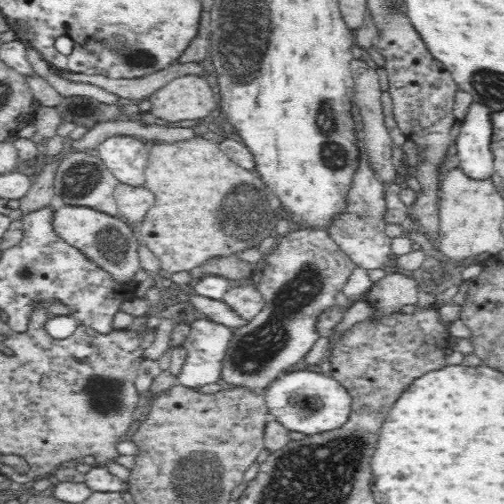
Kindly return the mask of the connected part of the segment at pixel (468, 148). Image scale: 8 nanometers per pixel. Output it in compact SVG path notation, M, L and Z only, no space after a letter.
M472 103L462 117L460 133L455 139L458 169L470 180L483 181L494 174L492 151L488 148L488 114L491 110L482 104Z

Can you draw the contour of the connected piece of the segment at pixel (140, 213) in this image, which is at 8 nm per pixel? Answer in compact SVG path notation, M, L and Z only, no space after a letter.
M119 183L114 188L114 202L118 207L118 216L124 216L131 222L140 224L148 208L152 206L152 194L146 187L129 187Z

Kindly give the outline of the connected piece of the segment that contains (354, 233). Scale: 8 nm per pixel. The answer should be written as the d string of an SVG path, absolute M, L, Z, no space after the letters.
M360 158L359 167L353 180L352 190L349 192L349 205L347 211L340 216L339 222L328 230L336 241L336 245L344 250L345 254L354 262L354 265L364 270L378 270L386 266L386 262L394 259L392 253L392 238L386 235L384 226L387 215L385 187L376 173L364 159Z

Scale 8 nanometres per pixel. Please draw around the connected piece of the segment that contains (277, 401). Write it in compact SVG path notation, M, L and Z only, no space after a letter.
M289 369L261 392L270 416L288 430L303 432L306 435L319 435L343 427L350 418L351 397L333 376L308 370L290 372Z

